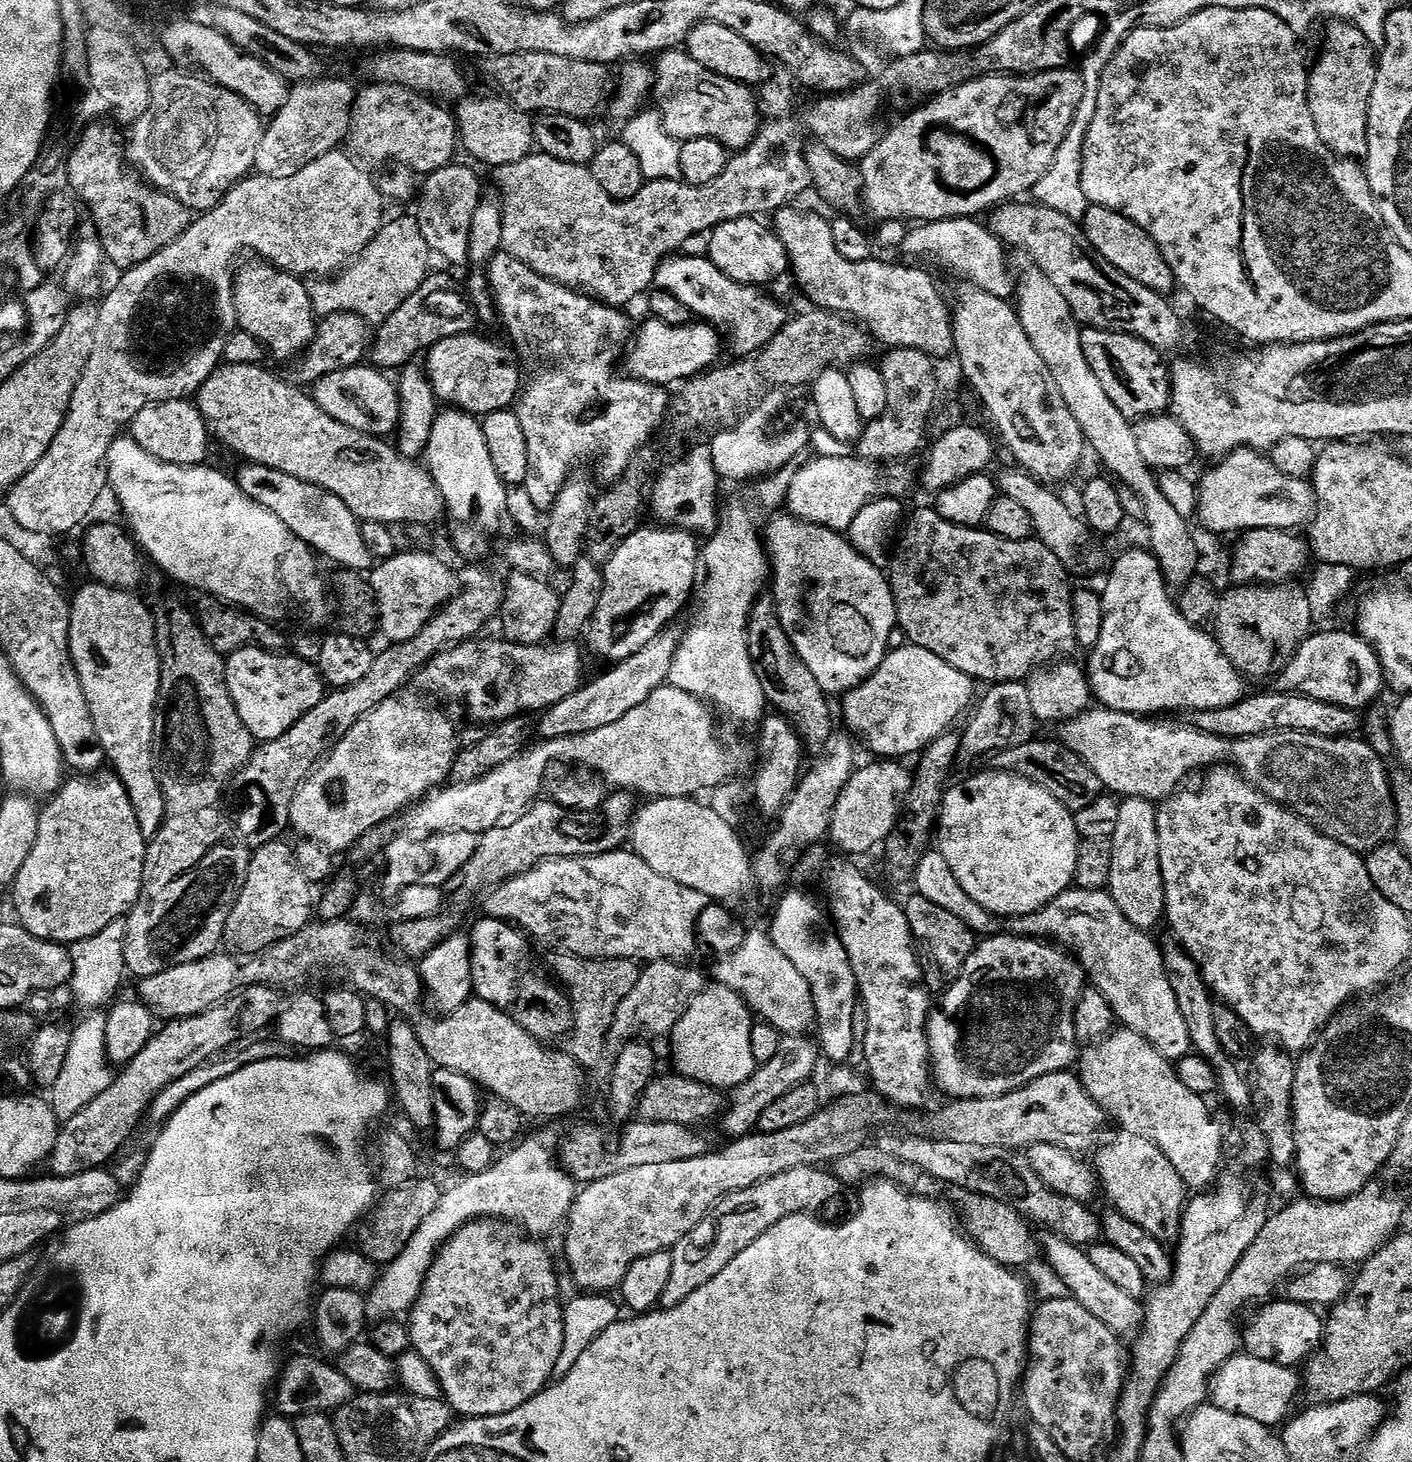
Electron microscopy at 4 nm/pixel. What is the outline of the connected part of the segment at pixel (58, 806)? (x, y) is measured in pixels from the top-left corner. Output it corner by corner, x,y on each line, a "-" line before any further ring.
104,770
99,774
80,774
75,778
65,779
60,789
47,801
45,808
39,809
40,825
37,830
37,841
30,856
22,866
21,872
17,874
14,884
11,885
12,900
16,903
16,916
21,928
34,934
39,940
50,940
53,944
71,946
79,940
90,938
98,934
106,926
110,926
112,920
127,917
132,908
138,902
142,890
142,874
144,873
144,859
148,853
148,841
144,839
142,830
138,830
138,818
134,818
134,806
130,806
130,798
126,794
126,786
111,771

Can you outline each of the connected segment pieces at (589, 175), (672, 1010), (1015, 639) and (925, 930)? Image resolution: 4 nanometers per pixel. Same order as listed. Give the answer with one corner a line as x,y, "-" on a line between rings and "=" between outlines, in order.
776,118
771,122
765,123
757,132
747,148
737,151
735,155
729,159
726,170
722,170
722,174
718,178
714,178
714,182
706,182
706,186
694,186
693,184
685,184
683,179
678,180
654,180
649,179
642,186
642,190
638,190
638,194
634,194
629,200
615,200
610,198
610,194
606,194
606,190
602,190
602,186
598,186
598,178
594,178
591,167
583,164
575,164
574,162
562,162
553,156
543,154
533,154
522,158
518,162
510,162
506,166
495,169
496,176
495,187
498,189
500,203
504,205
504,217
502,218
502,248
507,255
512,256
515,260
521,260
526,266
530,266
530,270
534,270
538,274
542,274
546,278
550,278
559,284
565,284
567,288
577,289
587,295
596,297
606,304
613,306
628,306
631,300
636,300
640,295
643,297
645,293
653,287
656,271
660,269
660,263
668,259
669,256
679,253
688,238
692,235
702,234
703,232
711,233
722,222
737,220
743,216
751,216
753,218
763,217
763,212
775,214
782,208
787,208
796,200
804,191
812,188
812,174
808,165
806,155
806,139
800,133
800,124
796,120
788,120
792,118
=
679,960
651,961
641,971
634,990
621,996
616,1017
612,1020
612,1029
608,1031
608,1040
617,1040
617,1045
623,1046
637,1038
667,1037
671,1034
692,999
706,986
703,974
690,965
691,963
=
935,507
920,508
916,513
907,517
902,531
898,536
898,547
890,560
890,583
892,585
892,597
896,603
896,622
899,631
905,632
907,643
917,644
930,654
938,654
942,662
950,662
954,670
962,674
971,676
977,681
988,680
989,685
1001,684
1018,680
1027,681
1028,677
1036,671
1038,666
1047,666
1057,658
1064,658
1067,652
1077,651
1078,645
1074,634
1074,618
1072,617
1072,593
1074,584
1068,581
1070,576
1069,569
1065,568
1064,563
1038,538
1031,540
1015,540
1014,538
1002,538
998,534
988,531
987,527
967,528
961,524
950,522
942,518
942,514
937,512
=
912,894
902,907
910,922
912,937
916,940
920,953
920,963
924,966
924,984
929,993
943,994
962,974
970,954
978,943
977,933
972,931
962,918
950,914
950,910
942,910
942,906
934,906
930,898

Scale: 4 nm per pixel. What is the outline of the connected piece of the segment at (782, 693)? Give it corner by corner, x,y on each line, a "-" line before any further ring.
761,595
754,603
749,614
747,642
757,680
764,689
767,703
777,713
787,716
796,733
804,741
805,749
823,753
829,740
833,739
832,708
828,705
829,693
818,686
818,678
810,674
810,666
802,662
801,656
794,650
786,630
782,629
778,618
777,606
771,595

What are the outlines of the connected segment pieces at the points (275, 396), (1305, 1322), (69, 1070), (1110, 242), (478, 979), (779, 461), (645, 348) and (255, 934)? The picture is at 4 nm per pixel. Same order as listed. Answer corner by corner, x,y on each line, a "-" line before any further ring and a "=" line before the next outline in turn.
221,363
217,367
214,374
210,374
210,378
206,378
206,382
200,387
199,392
194,397
194,403
199,408
202,418
206,422
209,433
213,437
216,436
229,448
232,452
237,452
240,456
245,456
245,461
261,464
262,466
270,466
270,470
282,470
282,474
290,474
290,478
298,478
302,482
310,482
314,486
318,486
322,490
326,490
330,494
334,494
338,498
342,498
342,502
346,502
346,506
352,511
357,520
363,522
382,522
389,526
394,524
418,524
421,526
429,526
435,520
445,519
446,509
444,499
442,498
438,486
434,482
434,478
428,472
427,467
423,463
417,462
415,459
403,456
395,447
388,445
387,439
379,436
371,436
365,432
354,430
350,426
342,426
342,422
338,422
334,418
330,418
330,414
326,414
326,410
322,410
317,406
315,399
311,395
308,396
303,387
297,386
295,383
287,384
284,380
279,380
272,372
267,372
267,367
255,364
254,366
234,366
233,364
=
1273,1299
1271,1302
1265,1303
1264,1308
1252,1321
1249,1322
1248,1328
1246,1324
1246,1333
1244,1340
1246,1348
1251,1355
1260,1356
1263,1360
1274,1360
1276,1363
1286,1366
1287,1368
1296,1368
1312,1359
1313,1352
1320,1349
1324,1343
1324,1333
1326,1331
1325,1321
1322,1316
1315,1312
1315,1307
1307,1308
1304,1304
1295,1304
1292,1300
=
103,1015
88,1016
77,1028
73,1027
71,1033
70,1050
66,1054
66,1066
62,1066
62,1074
58,1074
50,1090
52,1113
60,1122
74,1118
78,1110
90,1106
90,1102
94,1102
98,1094
105,1092
114,1079
114,1072
111,1072
113,1069
110,1067
108,1058
105,1017
=
1094,204
1086,210
1082,227
1086,238
1090,238
1090,246
1094,246
1094,250
1098,250
1098,254
1102,254
1102,258
1106,258
1110,266
1118,266
1122,274
1130,274
1130,278
1142,282
1142,286
1161,294
1171,293
1171,288
1177,287
1176,276
1170,270
1162,250
1156,245
1154,238
1150,238
1150,234
1146,234
1142,226
1138,226
1138,222
1126,218
1118,210
=
484,916
473,926
470,939
472,991
475,999
490,1002
495,1008
507,1009
516,999
516,990
525,971
524,959
528,956
527,942
529,943
525,933
509,924
507,920
495,920
493,916
=
769,389
760,405
753,408
735,426
717,431
710,442
712,461
718,476
736,482
748,482
763,475
772,475
778,469
793,463
797,454
805,451
810,440
810,430
800,424
796,430
790,430
780,436
770,436
770,422
785,406
787,393
783,389
=
648,318
648,321
641,328
639,325
638,331
634,336
634,343
627,349
626,364
628,360
628,369
626,369
626,372
634,380
645,380
650,384
672,386
677,382
688,380
691,376
697,376
699,372
706,372
709,368
713,367
721,359
721,357
719,358
720,344
722,348
721,333
717,332
707,322
667,324
655,318
=
283,839
271,840
268,844
263,844
260,848
251,853
248,862
248,877
244,879
244,886
236,897
234,906
230,910
230,918
226,922
224,931
225,949
236,954
253,954
263,951
264,948
274,946
282,942
282,938
290,938
298,934
306,925
314,920
314,896
312,892
314,885
302,875
302,870
298,870
298,862
293,845
284,844

